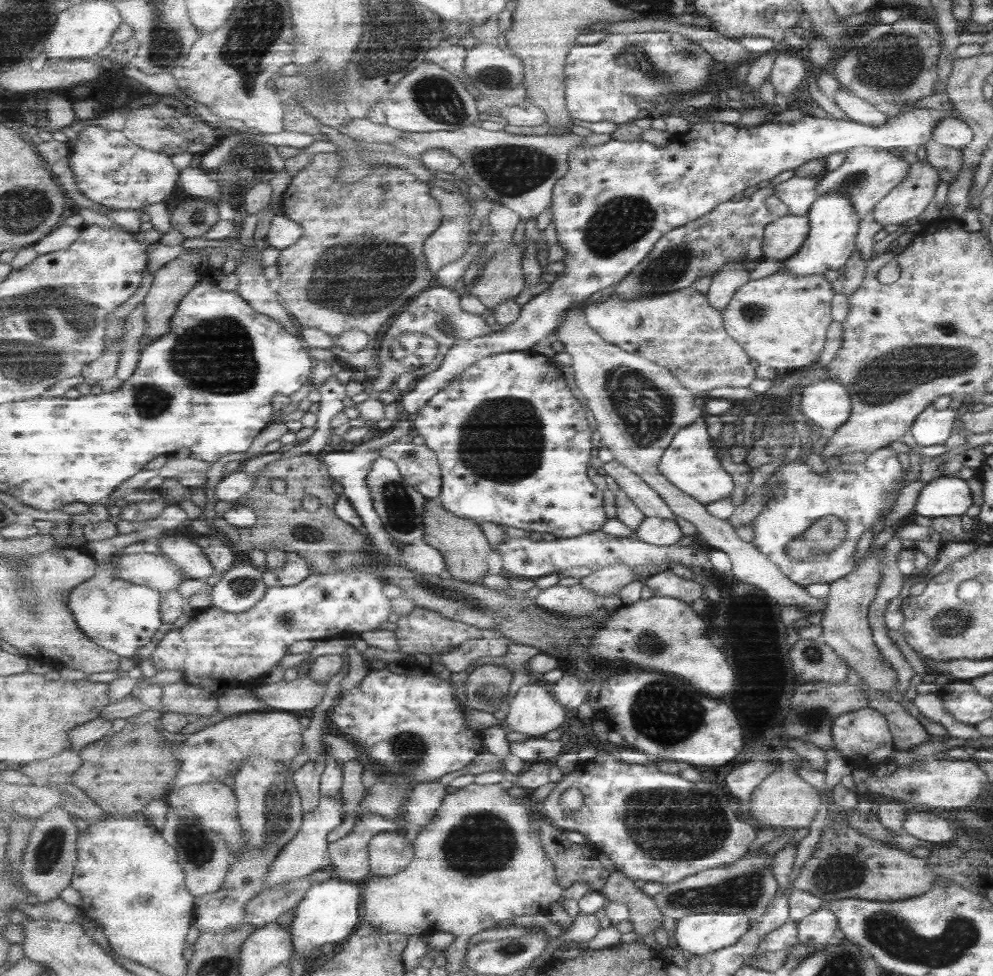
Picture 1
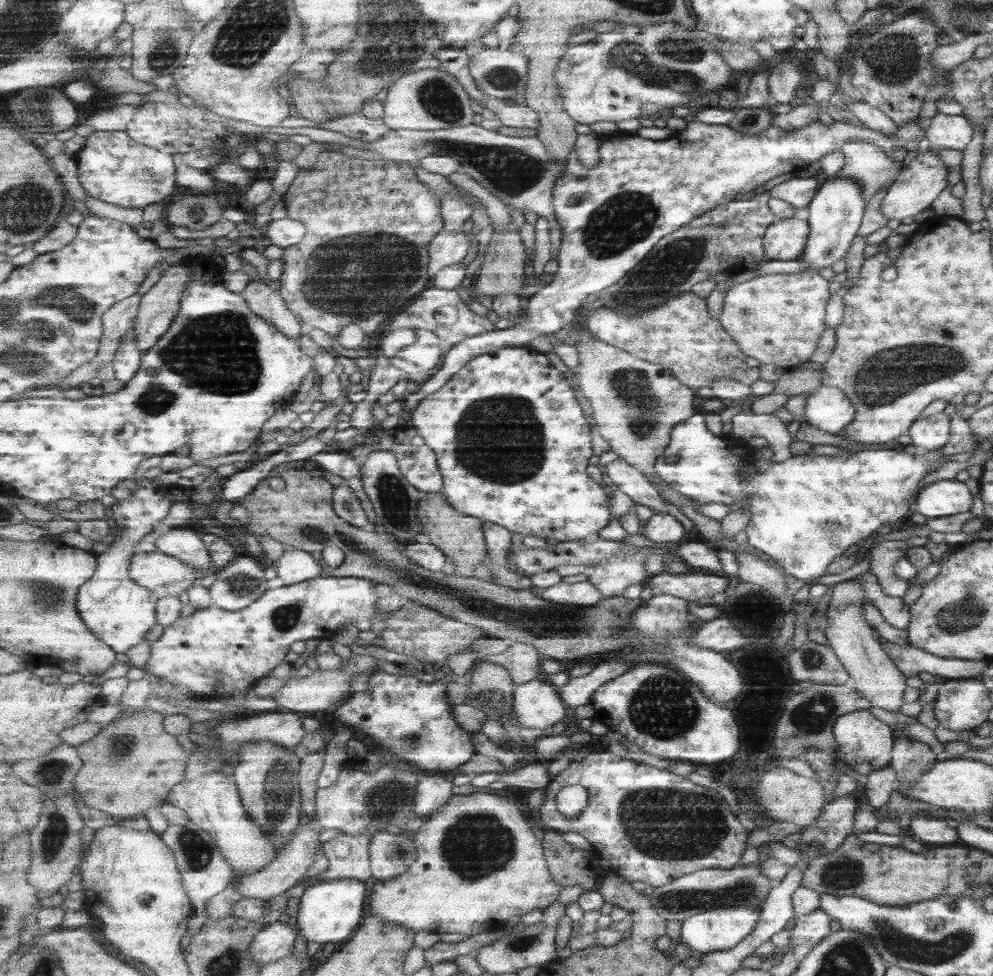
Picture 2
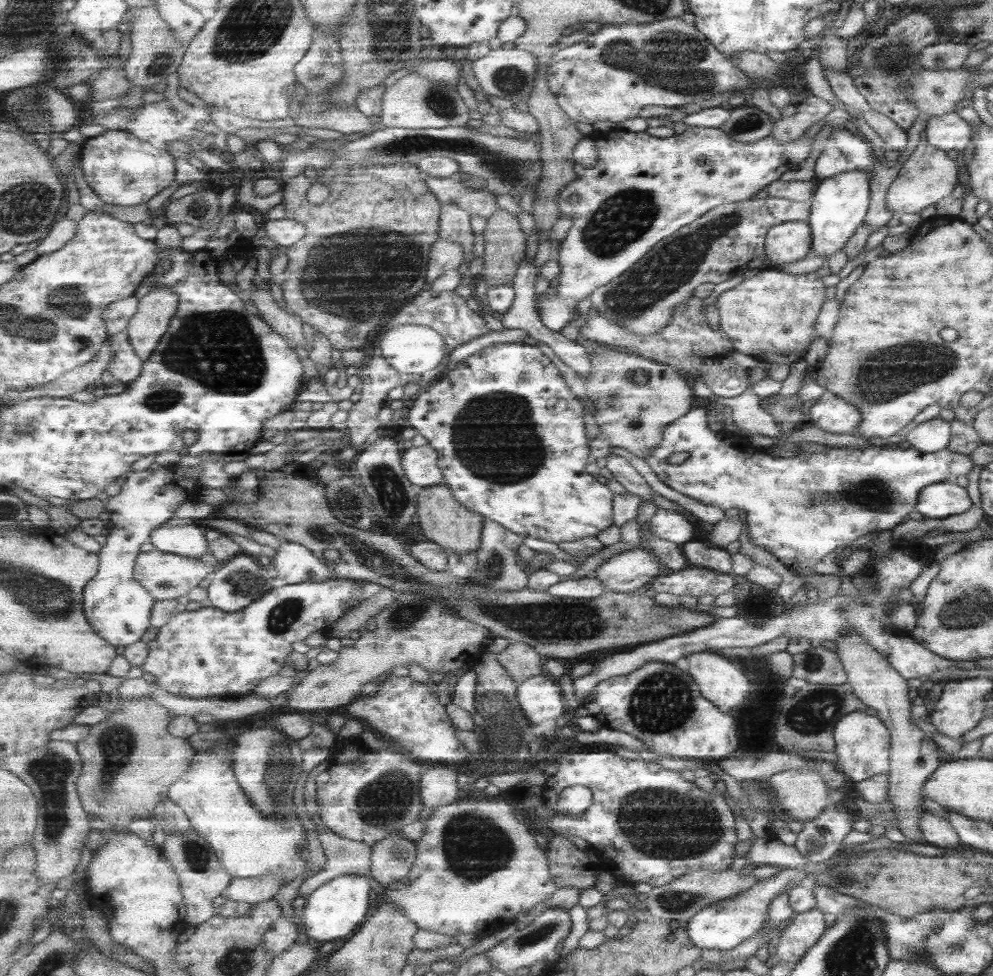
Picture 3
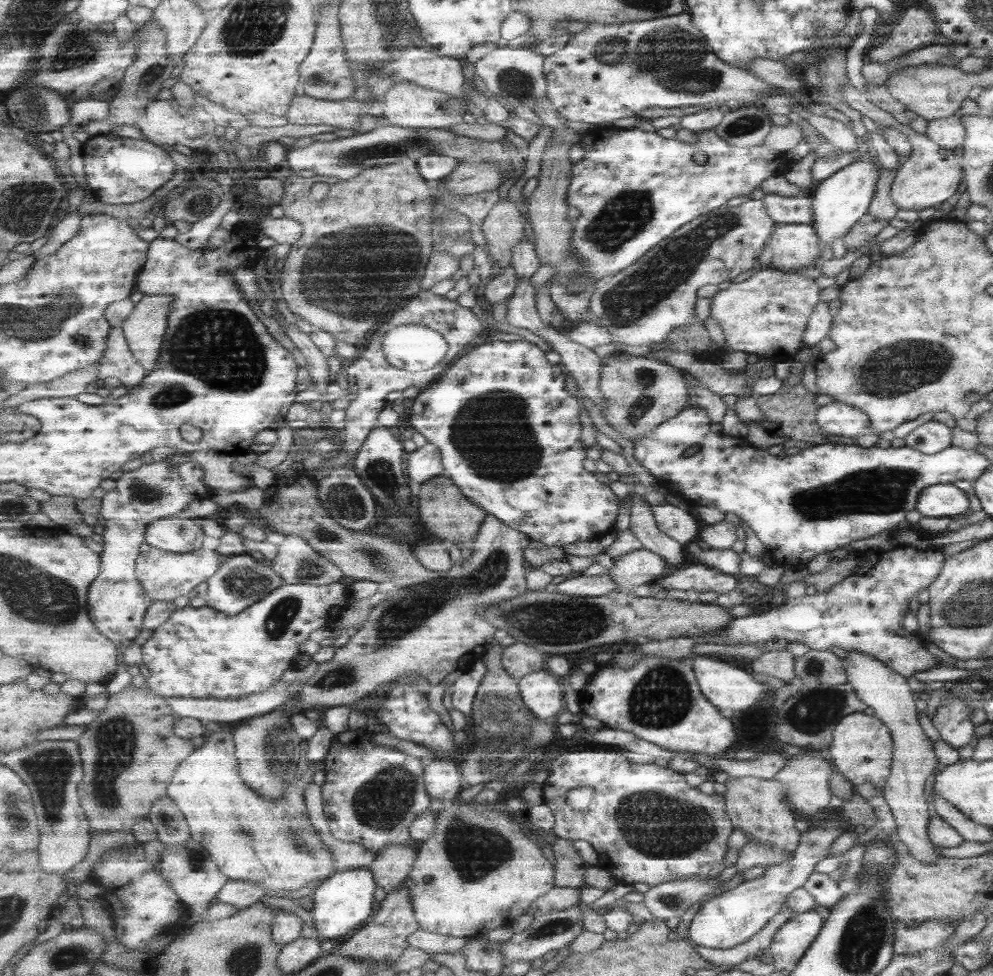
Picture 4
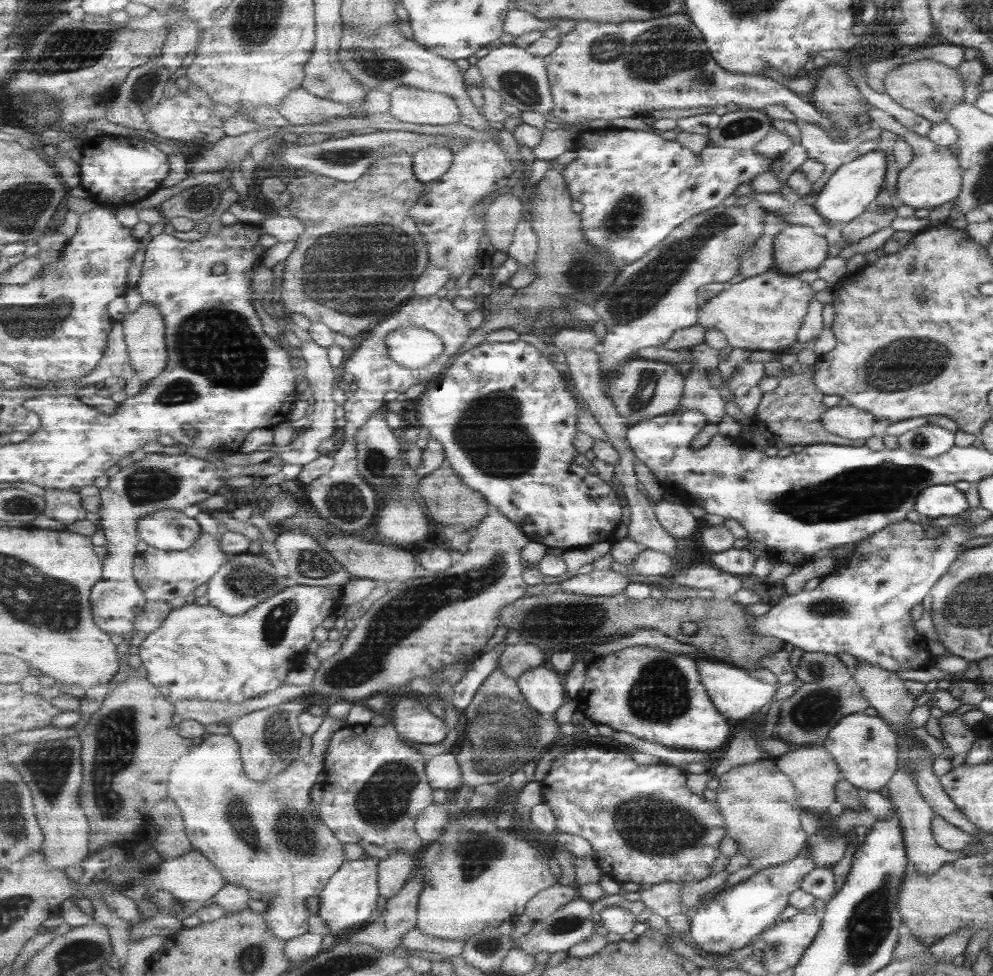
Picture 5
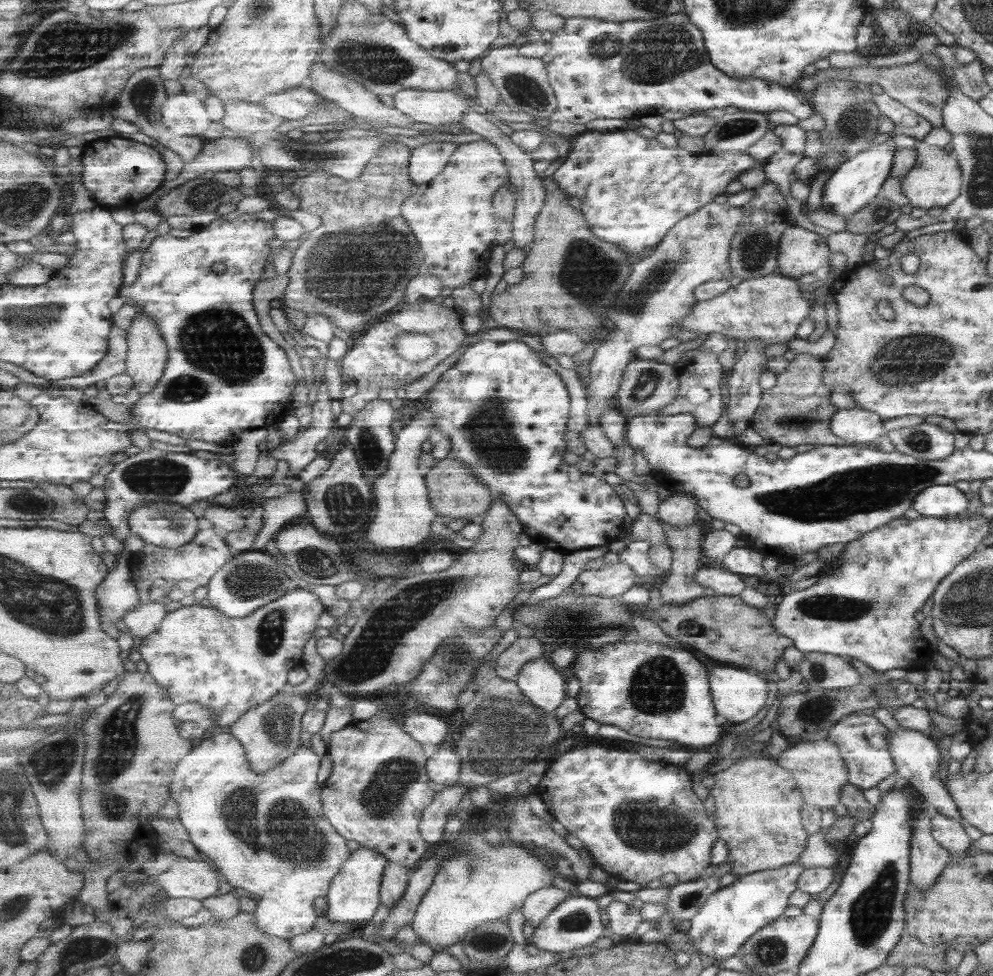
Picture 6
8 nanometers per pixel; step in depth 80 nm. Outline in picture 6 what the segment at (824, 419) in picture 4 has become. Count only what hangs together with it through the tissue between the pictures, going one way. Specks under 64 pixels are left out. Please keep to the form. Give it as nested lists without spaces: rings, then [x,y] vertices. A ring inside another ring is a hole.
[[[853,407],[834,411],[829,431],[847,444],[873,444],[883,435],[883,422],[874,413]]]

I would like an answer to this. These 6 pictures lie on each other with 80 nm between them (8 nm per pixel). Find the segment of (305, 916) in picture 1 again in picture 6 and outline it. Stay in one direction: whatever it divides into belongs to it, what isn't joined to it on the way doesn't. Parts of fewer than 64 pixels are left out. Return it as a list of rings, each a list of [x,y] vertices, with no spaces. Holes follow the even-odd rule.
[[[359,847],[350,859],[343,865],[342,872],[339,872],[331,882],[327,892],[326,916],[333,922],[365,922],[371,920],[381,906],[383,873],[390,861],[383,853],[375,852],[375,849]]]

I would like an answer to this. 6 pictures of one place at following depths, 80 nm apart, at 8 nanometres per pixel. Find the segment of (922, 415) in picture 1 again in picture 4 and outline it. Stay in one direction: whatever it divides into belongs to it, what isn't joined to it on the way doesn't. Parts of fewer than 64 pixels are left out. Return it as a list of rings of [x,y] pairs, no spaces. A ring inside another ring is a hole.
[[[925,422],[903,438],[903,444],[920,454],[933,455],[951,447],[951,430],[939,422]]]

